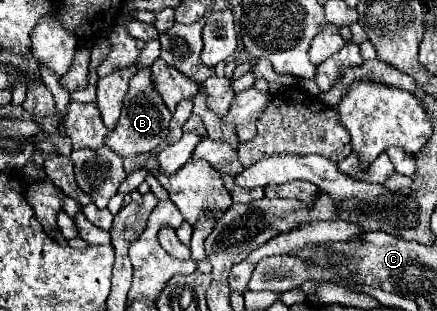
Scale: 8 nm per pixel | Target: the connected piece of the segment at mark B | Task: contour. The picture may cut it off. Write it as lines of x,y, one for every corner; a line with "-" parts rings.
142,67
130,79
130,89
124,99
122,115
118,121
118,155
120,157
134,157
138,153
152,151
158,143
162,143
168,135
168,123
172,119
170,109
162,103
160,95
154,91
150,81
150,69

